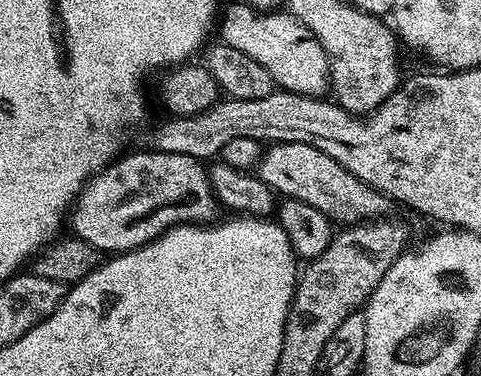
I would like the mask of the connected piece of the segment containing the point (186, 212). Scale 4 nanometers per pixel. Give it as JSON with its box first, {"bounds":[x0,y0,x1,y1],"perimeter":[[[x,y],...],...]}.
{"bounds":[69,151,219,254],"perimeter":[[[148,151],[122,155],[85,184],[69,214],[69,226],[78,239],[87,241],[102,253],[120,254],[153,241],[176,224],[204,224],[216,217],[213,215],[219,212],[217,195],[209,184],[209,173],[202,161],[187,154]]]}

